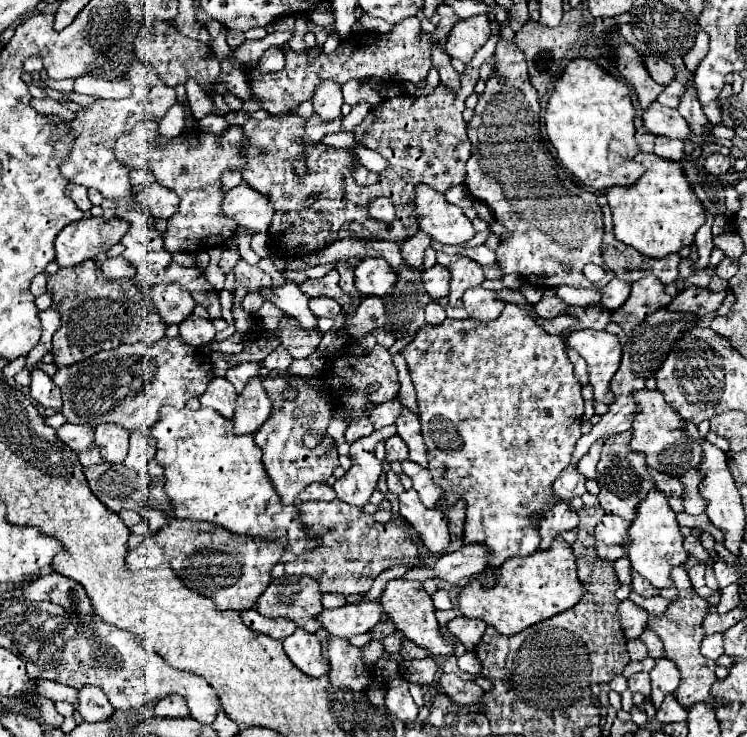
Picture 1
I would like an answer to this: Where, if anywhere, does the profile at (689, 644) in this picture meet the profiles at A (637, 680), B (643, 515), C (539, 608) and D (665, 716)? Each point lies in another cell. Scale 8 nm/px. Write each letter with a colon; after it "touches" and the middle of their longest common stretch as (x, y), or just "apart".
A: apart
B: touches (670, 570)
C: apart
D: touches (678, 702)

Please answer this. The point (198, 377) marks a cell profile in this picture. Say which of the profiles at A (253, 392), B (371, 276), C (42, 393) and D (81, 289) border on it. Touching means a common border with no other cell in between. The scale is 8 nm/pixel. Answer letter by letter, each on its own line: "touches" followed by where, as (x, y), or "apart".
A: apart
B: apart
C: touches (60, 392)
D: touches (111, 349)

